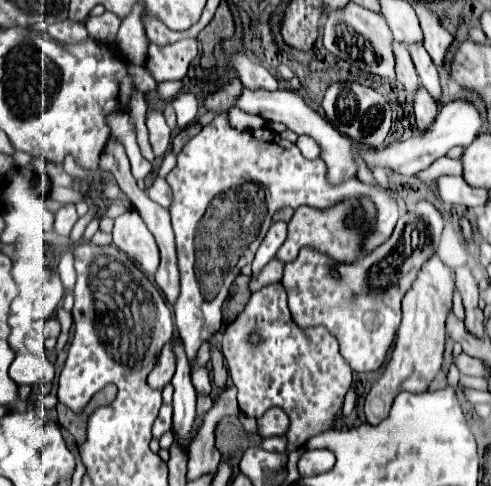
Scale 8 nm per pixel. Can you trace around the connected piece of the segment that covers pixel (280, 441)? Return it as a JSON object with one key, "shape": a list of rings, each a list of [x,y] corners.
{"shape":[[[276,436],[276,438],[264,438],[262,448],[270,452],[282,452],[286,454],[286,436]]]}

